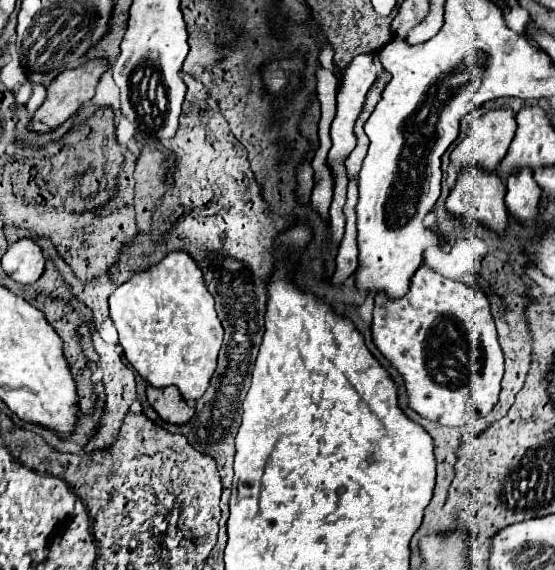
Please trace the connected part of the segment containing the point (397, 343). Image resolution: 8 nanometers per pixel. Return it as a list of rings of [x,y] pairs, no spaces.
[[[423,265],[403,299],[375,299],[371,333],[377,349],[403,375],[409,407],[421,417],[459,427],[475,423],[497,405],[505,359],[481,289],[451,281]]]

